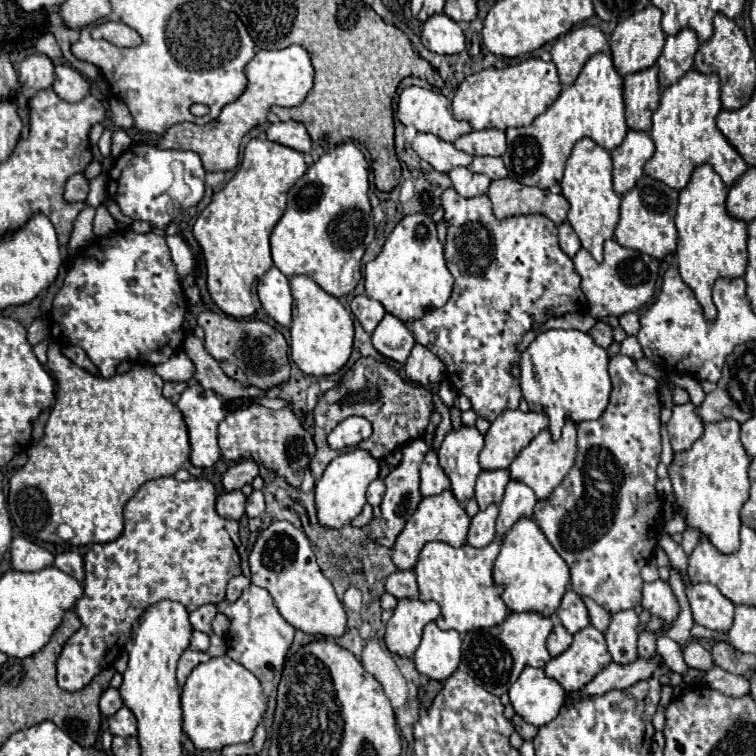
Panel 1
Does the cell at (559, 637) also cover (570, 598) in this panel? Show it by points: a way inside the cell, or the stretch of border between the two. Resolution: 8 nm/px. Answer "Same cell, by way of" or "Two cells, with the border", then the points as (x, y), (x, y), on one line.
Two cells, with the border (556, 621), (559, 621), (566, 628), (566, 631), (568, 631), (568, 633), (571, 633), (573, 636)

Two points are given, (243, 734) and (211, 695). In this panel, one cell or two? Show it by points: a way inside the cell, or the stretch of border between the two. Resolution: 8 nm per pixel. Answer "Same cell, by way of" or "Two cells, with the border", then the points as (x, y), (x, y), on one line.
Same cell, by way of (243, 720), (208, 705)

